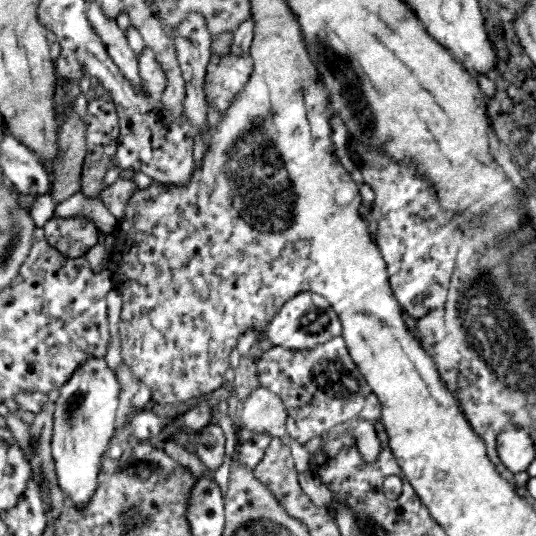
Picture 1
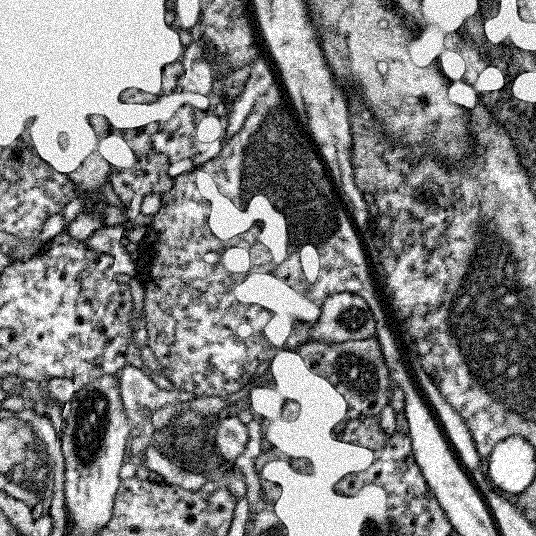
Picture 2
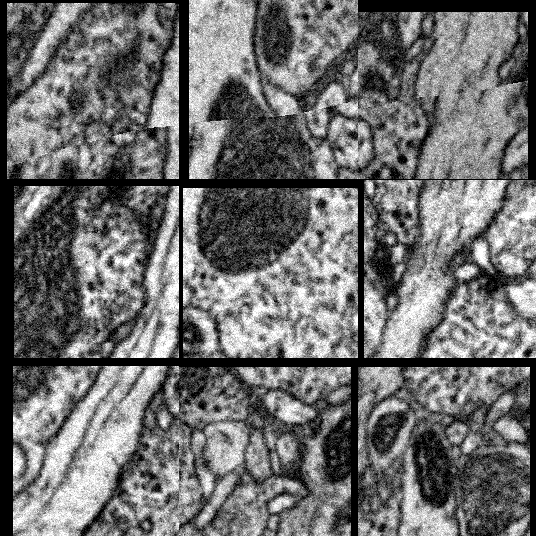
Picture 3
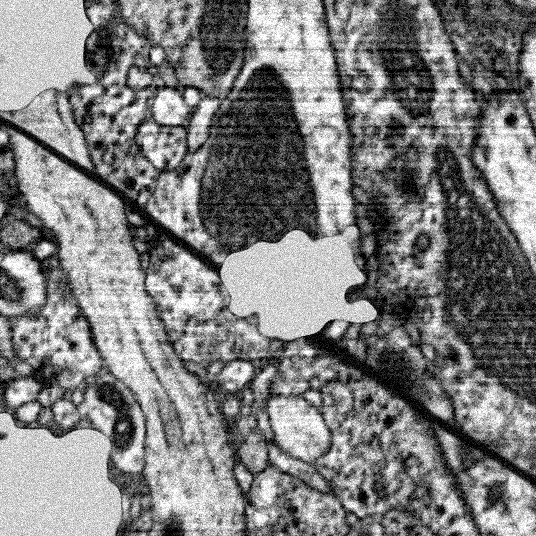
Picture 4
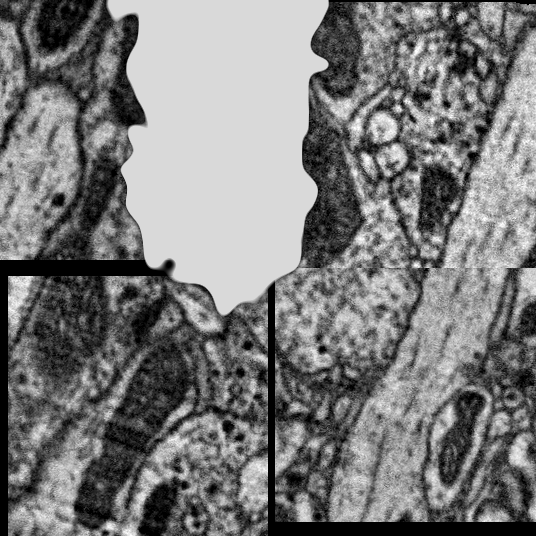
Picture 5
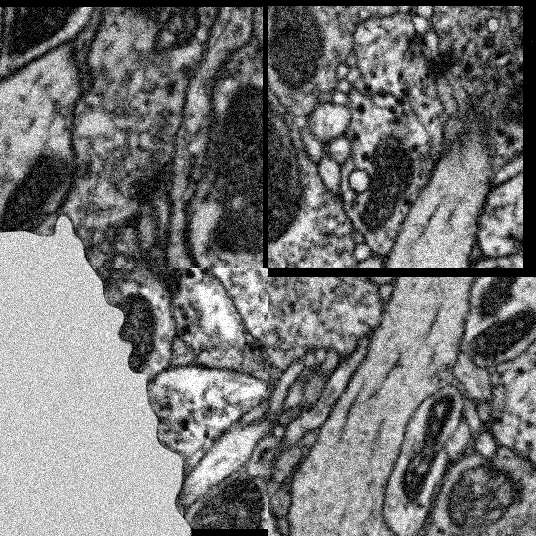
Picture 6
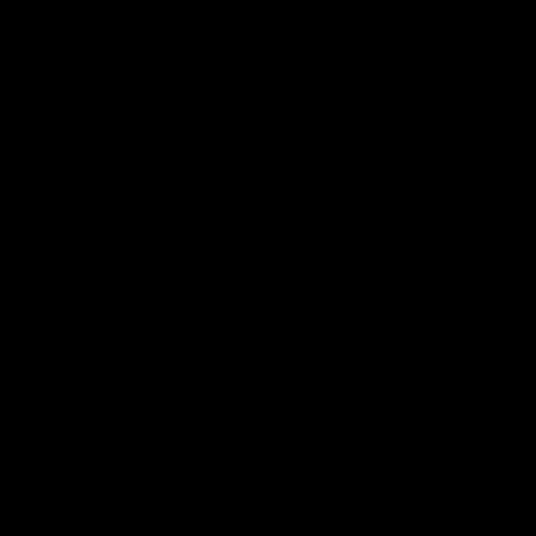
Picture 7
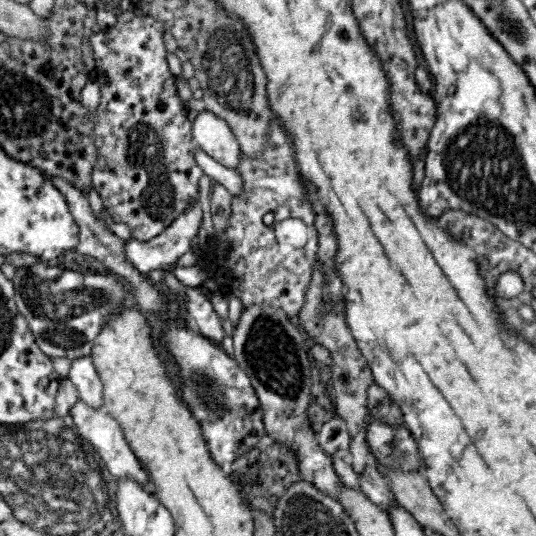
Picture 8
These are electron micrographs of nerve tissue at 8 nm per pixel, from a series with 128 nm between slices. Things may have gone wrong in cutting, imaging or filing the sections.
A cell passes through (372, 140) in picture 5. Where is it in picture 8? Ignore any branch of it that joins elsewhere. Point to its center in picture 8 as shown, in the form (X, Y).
(217, 140)

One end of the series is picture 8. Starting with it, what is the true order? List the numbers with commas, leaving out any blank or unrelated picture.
8, 6, 5, 4, 3, 2, 1

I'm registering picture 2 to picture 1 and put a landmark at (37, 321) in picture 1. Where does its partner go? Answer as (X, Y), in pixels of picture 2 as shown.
(61, 301)

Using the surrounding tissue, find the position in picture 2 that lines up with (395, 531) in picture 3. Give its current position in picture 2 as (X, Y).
(124, 512)

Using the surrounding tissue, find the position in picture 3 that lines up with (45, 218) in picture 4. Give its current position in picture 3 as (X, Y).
(481, 239)

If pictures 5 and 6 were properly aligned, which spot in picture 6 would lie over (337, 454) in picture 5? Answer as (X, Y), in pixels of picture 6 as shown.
(304, 457)

